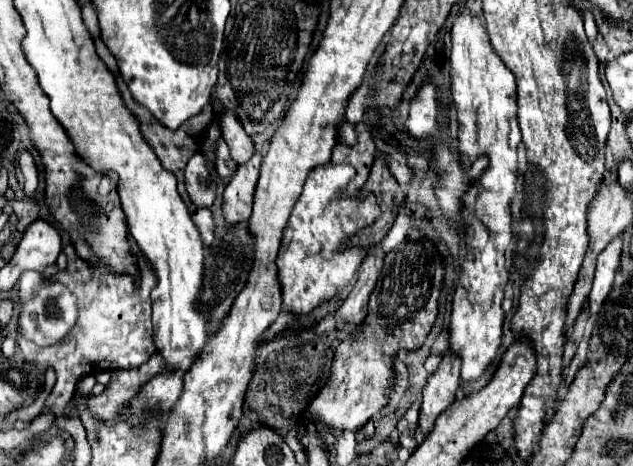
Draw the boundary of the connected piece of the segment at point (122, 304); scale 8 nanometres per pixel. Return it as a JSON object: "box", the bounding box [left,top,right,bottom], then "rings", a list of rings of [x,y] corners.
{"box":[17,235,157,421],"rings":[[[129,235],[131,253],[137,257],[139,265],[139,285],[131,275],[119,275],[109,269],[95,269],[85,259],[77,257],[71,243],[63,249],[67,255],[67,269],[53,275],[51,281],[65,283],[69,291],[73,291],[77,305],[79,305],[79,319],[77,327],[69,333],[69,339],[65,343],[57,343],[53,347],[37,347],[33,343],[25,343],[23,335],[17,331],[19,349],[25,355],[25,361],[35,365],[39,371],[39,377],[44,379],[47,368],[53,367],[57,381],[45,399],[45,405],[41,413],[53,413],[55,421],[59,415],[63,415],[65,407],[73,399],[75,387],[81,381],[81,375],[95,375],[99,371],[117,371],[117,369],[137,369],[141,363],[147,363],[149,357],[155,353],[153,347],[153,327],[149,323],[151,315],[151,289],[157,279],[153,279],[153,271],[149,271],[149,263],[145,263],[145,257],[141,255],[141,249],[137,243],[133,243],[133,237]]]}

